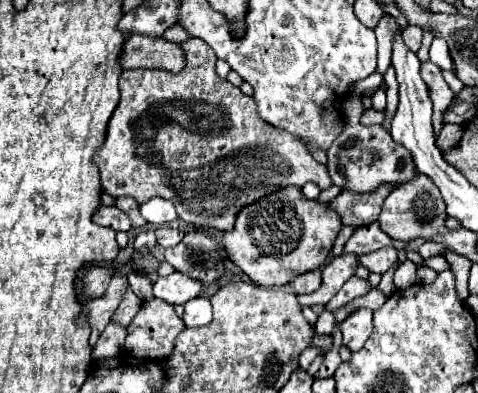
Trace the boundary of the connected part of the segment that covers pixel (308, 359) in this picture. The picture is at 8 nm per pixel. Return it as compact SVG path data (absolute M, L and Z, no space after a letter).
M308 346L305 350L303 350L303 352L299 356L299 360L298 360L299 368L301 370L306 371L307 368L313 362L313 360L315 360L315 358L320 355L321 354L319 350L317 350L317 348Z

